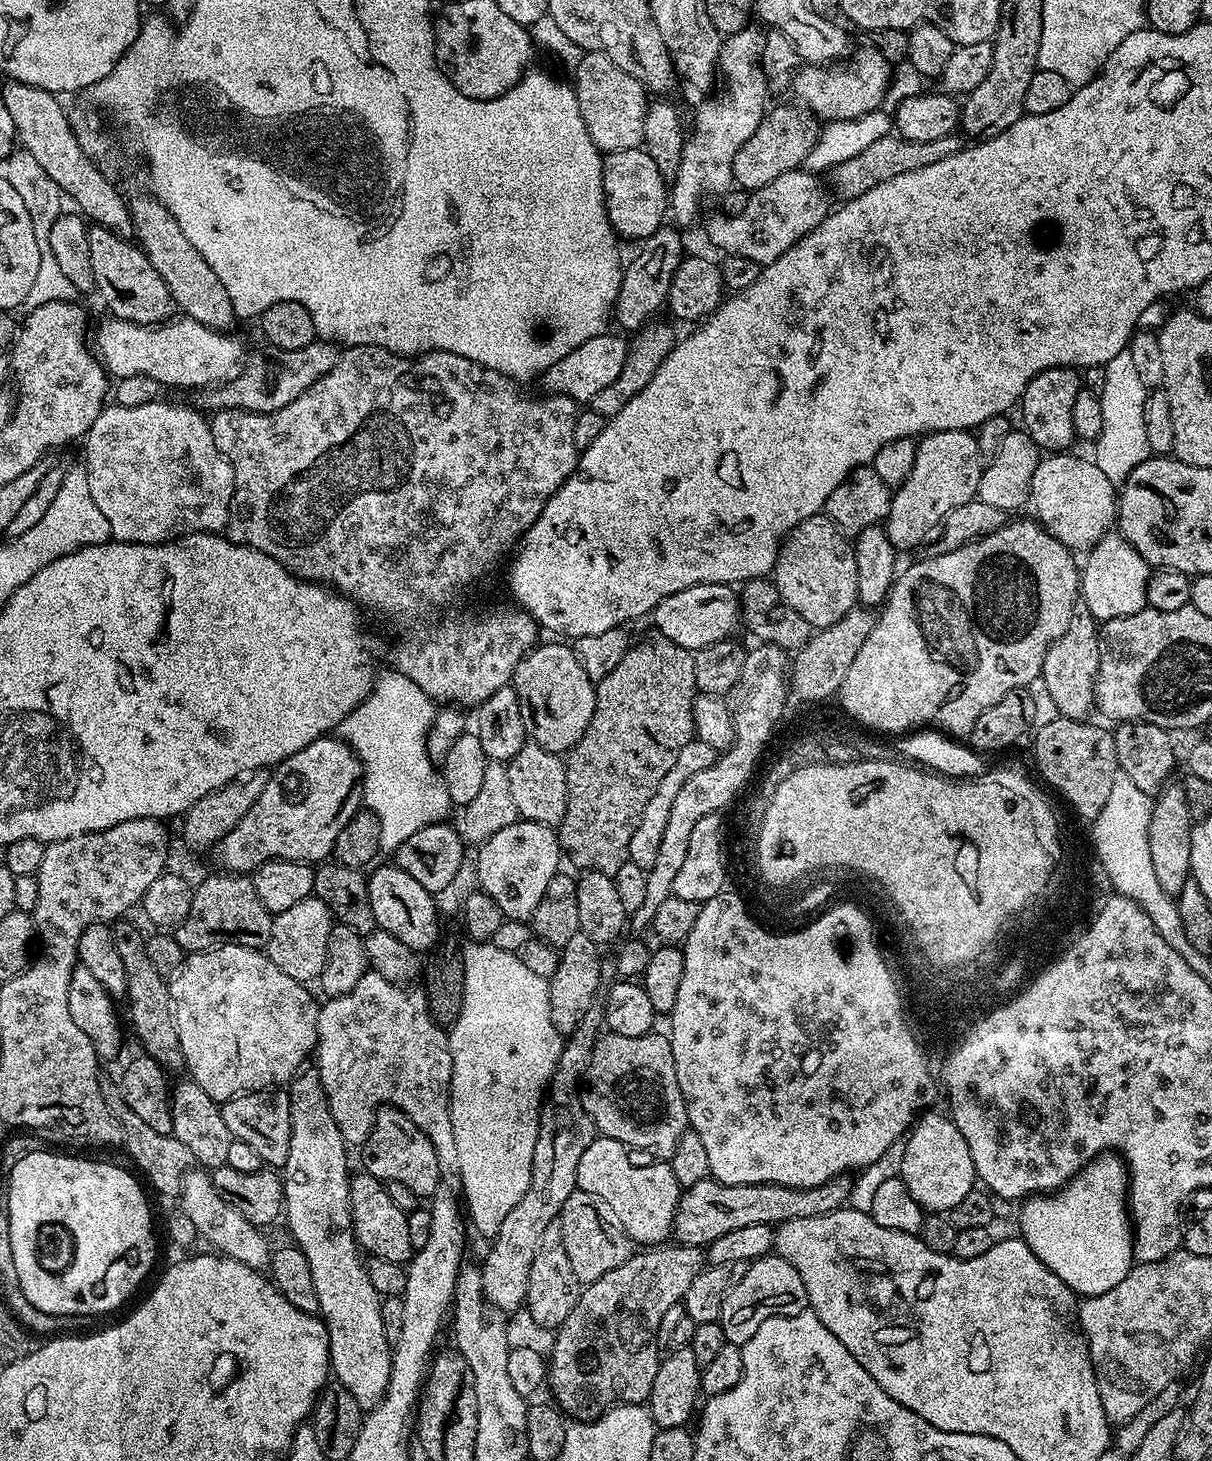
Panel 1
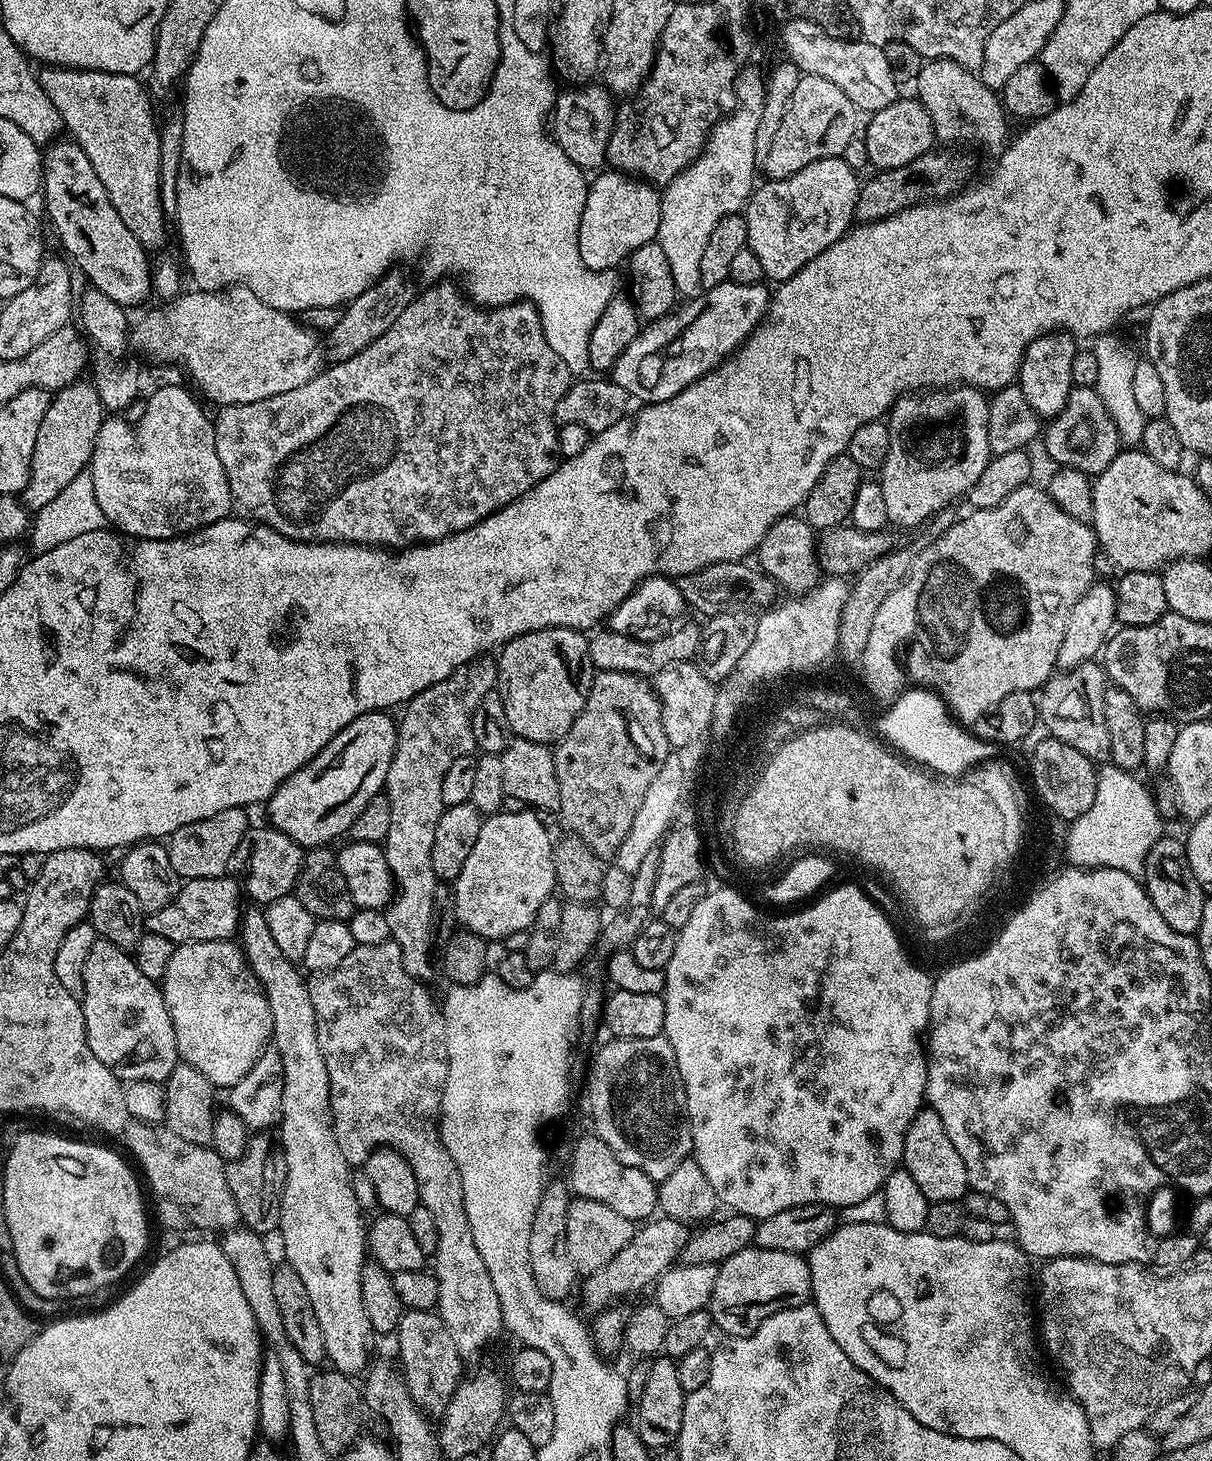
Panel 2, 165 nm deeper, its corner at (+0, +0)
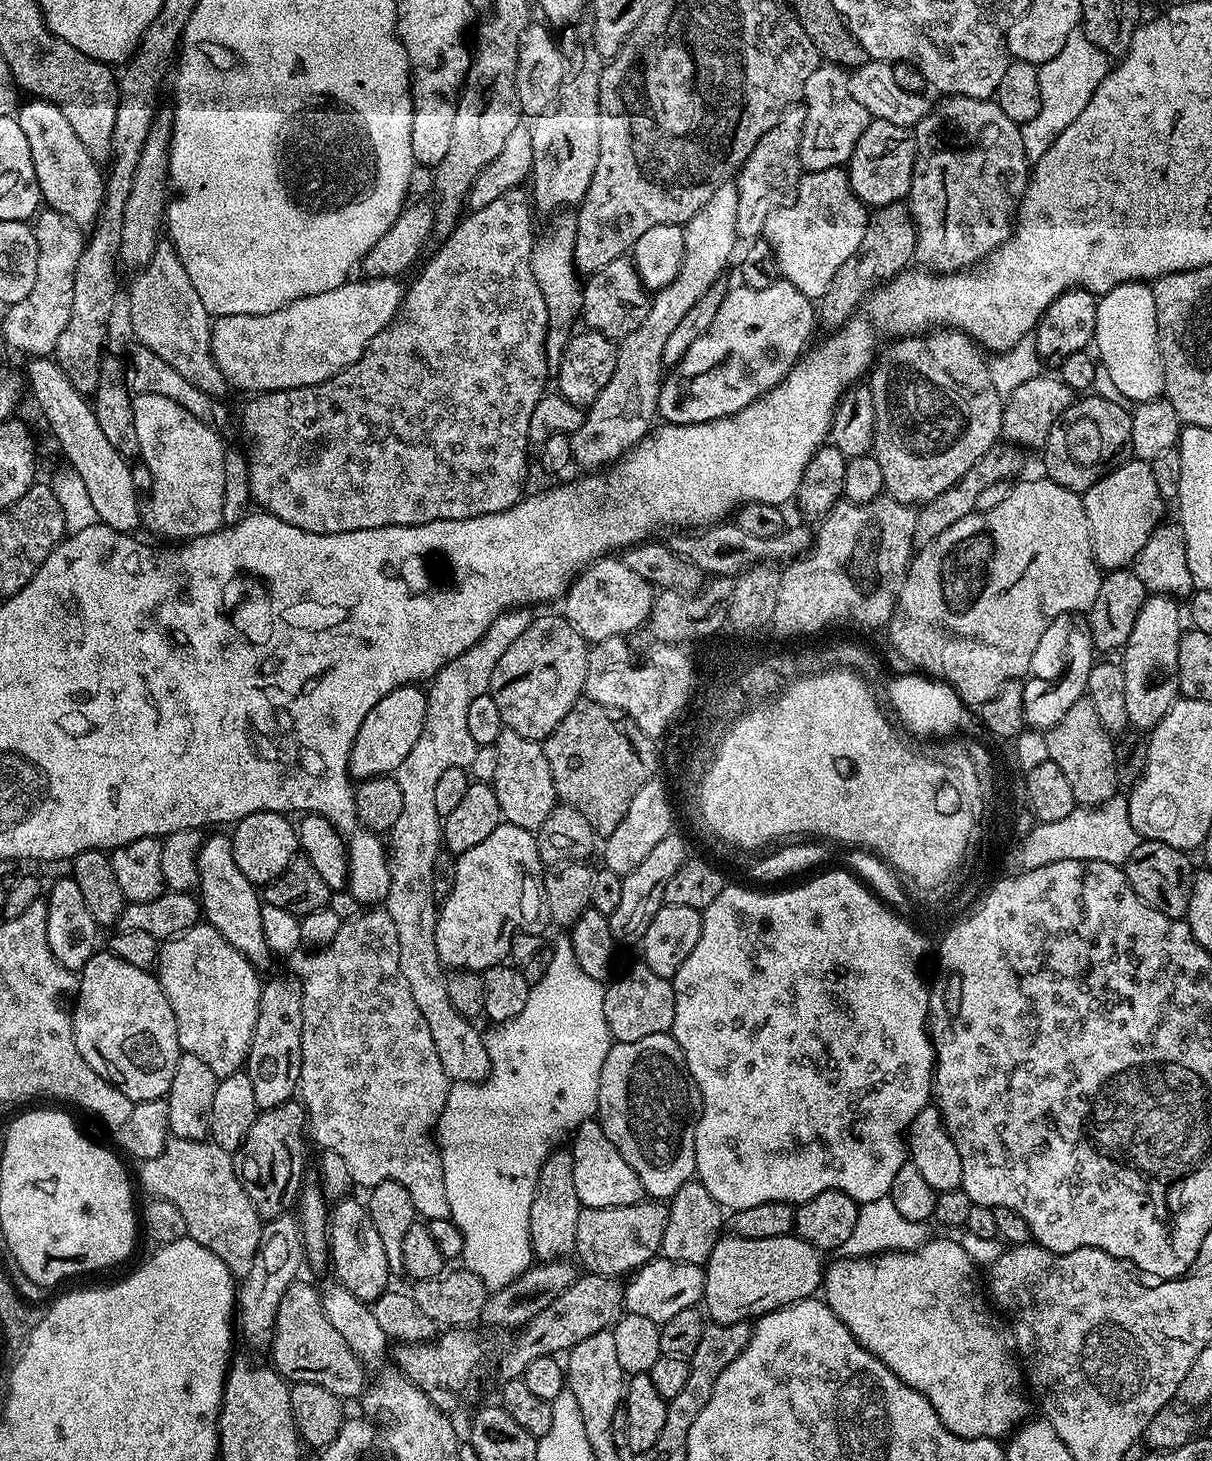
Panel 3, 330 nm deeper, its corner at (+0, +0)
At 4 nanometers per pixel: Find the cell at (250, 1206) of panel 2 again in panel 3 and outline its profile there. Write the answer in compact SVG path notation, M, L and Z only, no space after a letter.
M293 1098L282 1102L282 1106L265 1108L250 1126L246 1138L236 1149L232 1165L246 1190L254 1210L258 1210L261 1221L272 1220L285 1211L284 1199L288 1187L296 1180L296 1168L292 1165L292 1148L300 1148L306 1140L306 1113L303 1103Z

